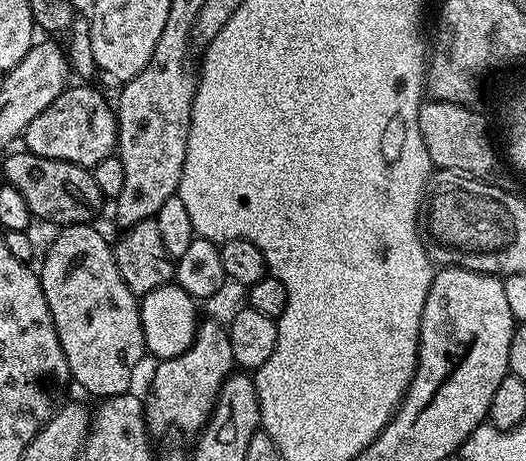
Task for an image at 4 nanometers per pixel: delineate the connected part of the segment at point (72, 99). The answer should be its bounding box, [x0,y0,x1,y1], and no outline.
[24,84,118,168]

